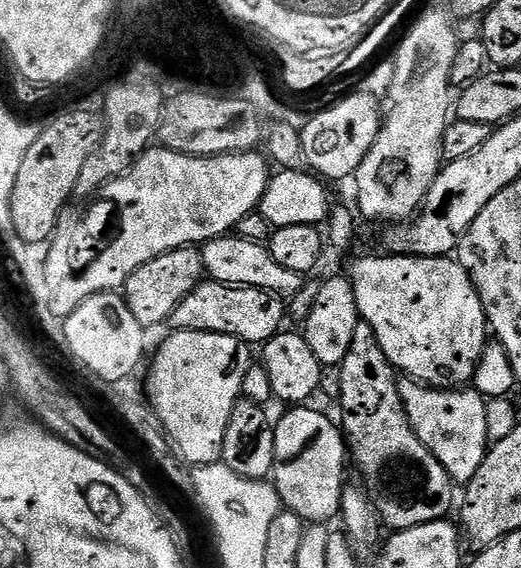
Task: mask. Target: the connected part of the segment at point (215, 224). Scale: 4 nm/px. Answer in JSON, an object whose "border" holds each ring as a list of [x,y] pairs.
{"border":[[[162,145],[152,146],[144,151],[142,157],[127,174],[106,183],[101,192],[102,198],[115,202],[119,207],[119,227],[108,246],[80,273],[76,279],[63,279],[63,271],[52,270],[48,274],[48,293],[52,295],[51,309],[53,313],[66,317],[89,297],[106,291],[118,292],[137,273],[145,261],[153,261],[153,257],[161,257],[161,253],[169,253],[173,249],[181,249],[192,245],[208,243],[210,239],[218,239],[234,232],[251,212],[258,208],[267,188],[269,170],[268,160],[255,151],[245,151],[242,155],[182,155],[170,151]]]}

